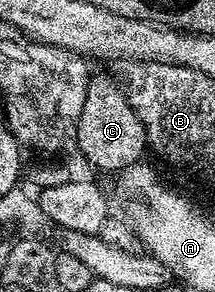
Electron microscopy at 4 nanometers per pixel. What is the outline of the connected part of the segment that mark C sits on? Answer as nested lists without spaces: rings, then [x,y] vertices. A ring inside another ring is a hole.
[[[99,73],[90,78],[87,83],[87,94],[85,95],[85,107],[81,107],[81,119],[77,119],[77,139],[75,140],[78,152],[83,152],[83,157],[91,165],[96,165],[99,169],[104,169],[107,173],[118,174],[120,171],[127,169],[130,165],[136,164],[139,157],[144,152],[148,152],[149,146],[145,127],[141,119],[133,111],[129,103],[124,86],[119,85],[111,77]]]

